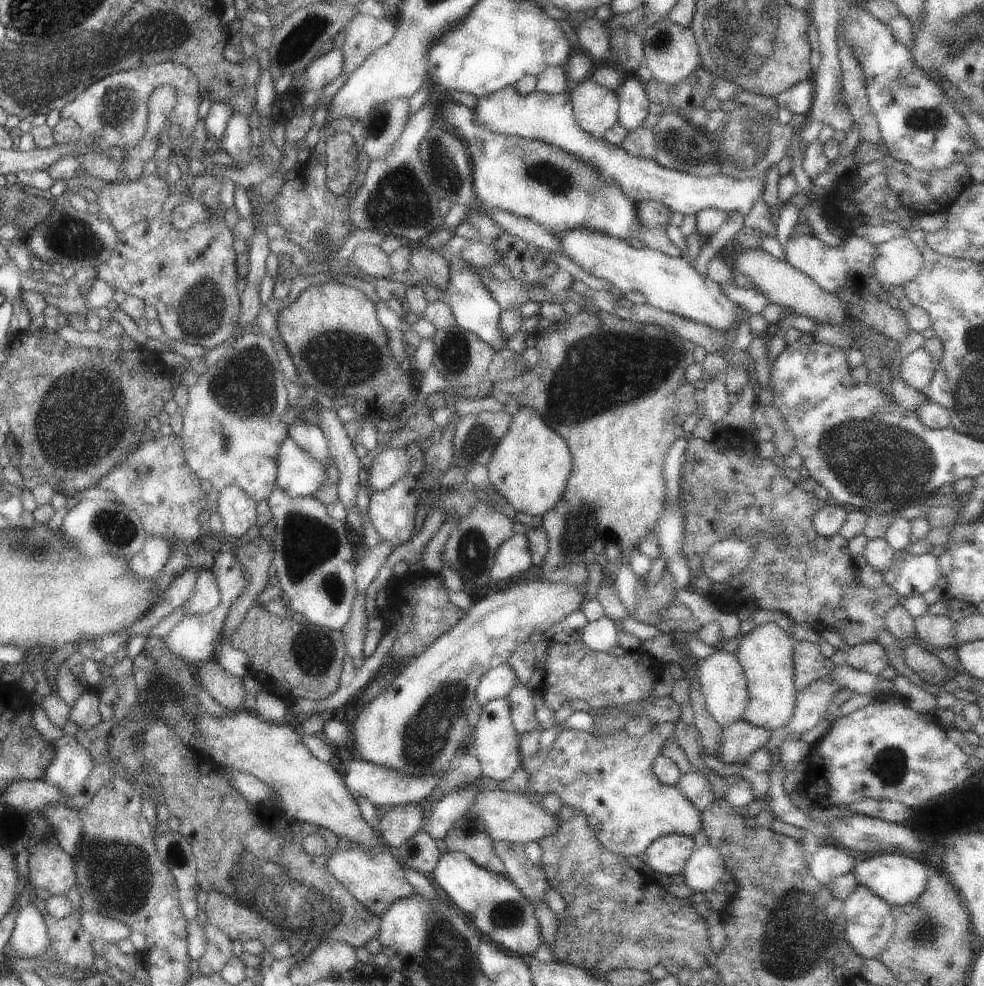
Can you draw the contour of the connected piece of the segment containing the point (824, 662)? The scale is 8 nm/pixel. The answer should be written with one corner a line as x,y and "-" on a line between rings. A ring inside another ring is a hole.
808,640
793,642
794,686
799,692
811,682
828,677
833,672
832,659
822,655
817,643

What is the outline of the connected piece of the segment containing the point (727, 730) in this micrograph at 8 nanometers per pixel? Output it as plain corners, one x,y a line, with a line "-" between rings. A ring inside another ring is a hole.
744,720
733,722
730,726
722,728
718,758
730,764
745,765
745,760
755,750
768,744
772,734
772,730

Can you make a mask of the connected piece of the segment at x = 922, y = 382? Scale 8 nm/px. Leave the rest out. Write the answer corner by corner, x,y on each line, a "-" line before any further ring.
924,348
907,354
899,368
900,376
908,386
922,392
933,379
936,372
936,360

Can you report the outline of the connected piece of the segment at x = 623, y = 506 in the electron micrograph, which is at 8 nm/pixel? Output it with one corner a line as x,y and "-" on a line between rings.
582,310
574,316
568,316
565,321
564,328
556,330
552,327
550,330
545,330
537,338
535,347
540,351
540,359
537,364
516,378
494,383
491,395
504,405
509,402
518,402
522,407
533,408
560,436
565,438
572,450
574,466
566,492
564,492
558,506
542,516
541,527
546,531
549,549
545,554
542,566
539,566
541,572
550,572
550,570
556,572
558,566
565,564
583,562
587,566
594,563
601,566
604,573
609,573
613,581
615,574
612,569
607,568
609,562
604,557
604,550
608,550
608,546
612,546
612,542
614,542
620,546
623,556
628,558
632,551
638,550
638,546
640,546
640,542
644,542
644,538
648,538
649,534
656,533
658,520
662,518
665,506
668,506
668,454
672,454
672,446
676,446
676,442
680,442
680,438
690,436
688,418
692,418
692,414
699,411
699,406
694,400
696,388
693,382
686,382
686,368
689,365
688,342
685,338
676,336
670,329
665,329
660,325
640,324
624,320
602,310
596,313

